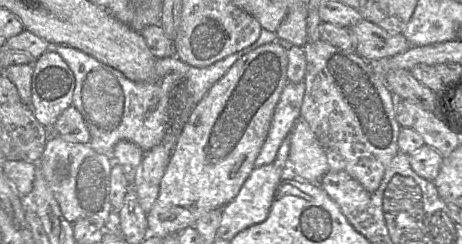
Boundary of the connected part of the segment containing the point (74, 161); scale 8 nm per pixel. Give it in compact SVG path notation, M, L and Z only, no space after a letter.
M59 137L48 138L38 163L64 218L70 223L88 219L100 228L104 228L112 210L109 198L111 166L109 154L98 153L88 144L72 143Z

